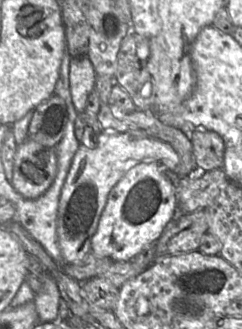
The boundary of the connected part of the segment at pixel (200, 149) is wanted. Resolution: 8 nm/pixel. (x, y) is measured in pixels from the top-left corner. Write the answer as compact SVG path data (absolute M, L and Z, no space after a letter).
M207 129L190 130L190 140L199 172L222 168L225 150L223 138Z

